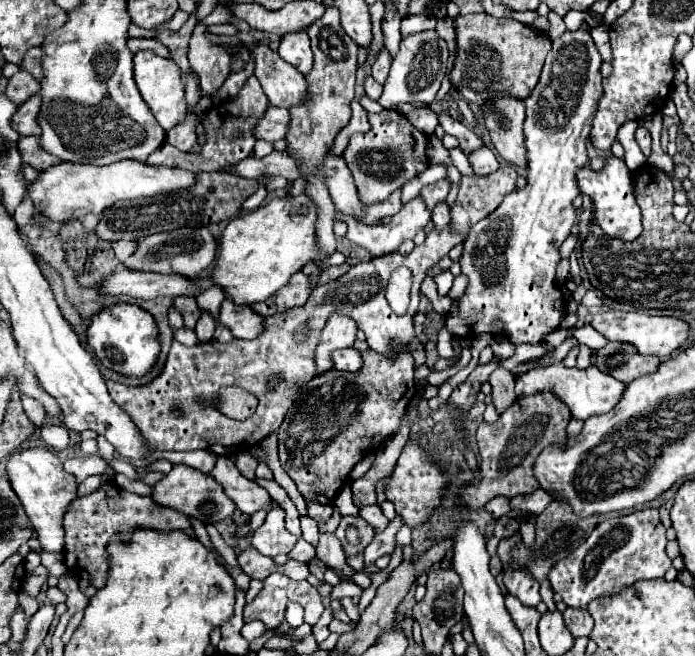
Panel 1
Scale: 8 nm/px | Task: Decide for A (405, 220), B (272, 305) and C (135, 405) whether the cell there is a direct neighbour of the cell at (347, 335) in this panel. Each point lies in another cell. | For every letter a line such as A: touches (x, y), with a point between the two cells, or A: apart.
A: apart
B: apart
C: touches (324, 328)

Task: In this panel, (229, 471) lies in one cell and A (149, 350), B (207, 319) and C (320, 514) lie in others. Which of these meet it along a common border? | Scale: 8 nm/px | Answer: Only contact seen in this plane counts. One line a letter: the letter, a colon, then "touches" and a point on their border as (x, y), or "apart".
A: apart
B: apart
C: apart

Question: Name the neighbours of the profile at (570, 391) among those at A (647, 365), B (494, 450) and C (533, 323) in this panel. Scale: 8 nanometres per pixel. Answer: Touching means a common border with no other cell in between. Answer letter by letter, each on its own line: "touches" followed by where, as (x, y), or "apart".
A: touches (610, 374)
B: touches (557, 395)
C: apart

